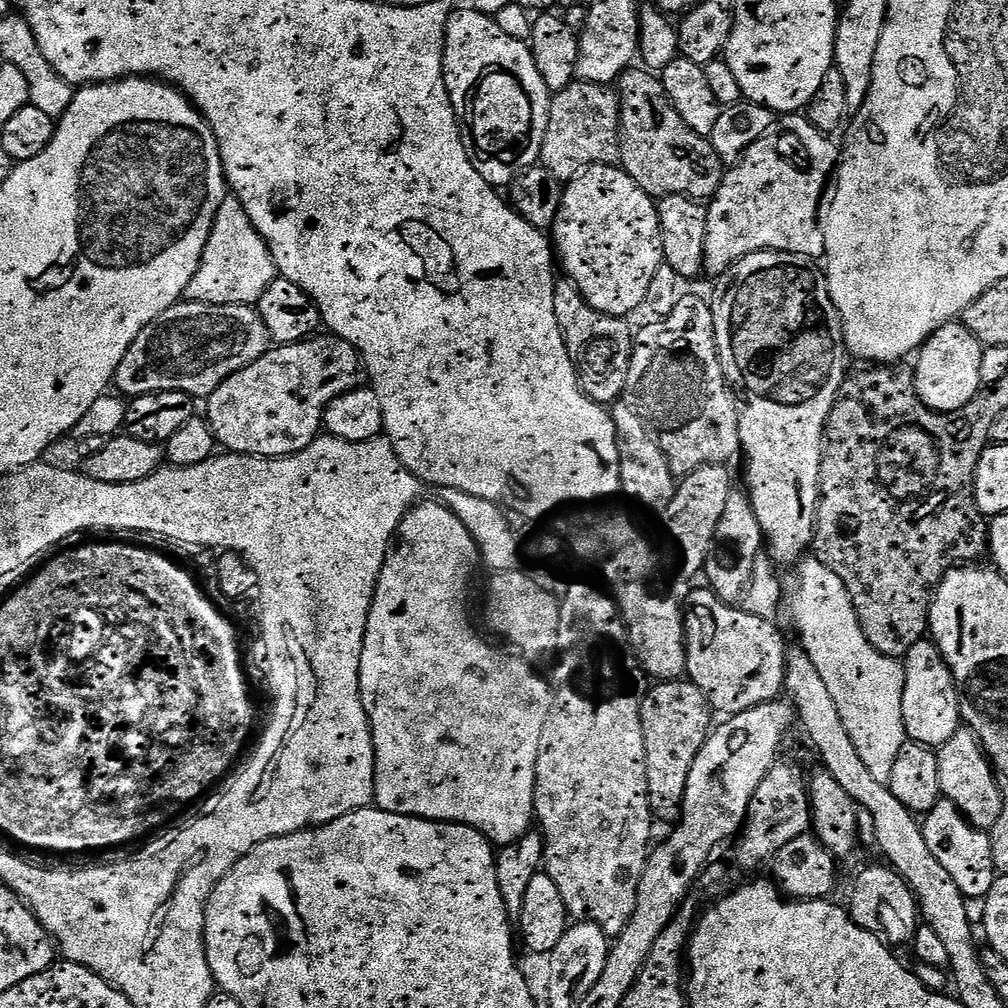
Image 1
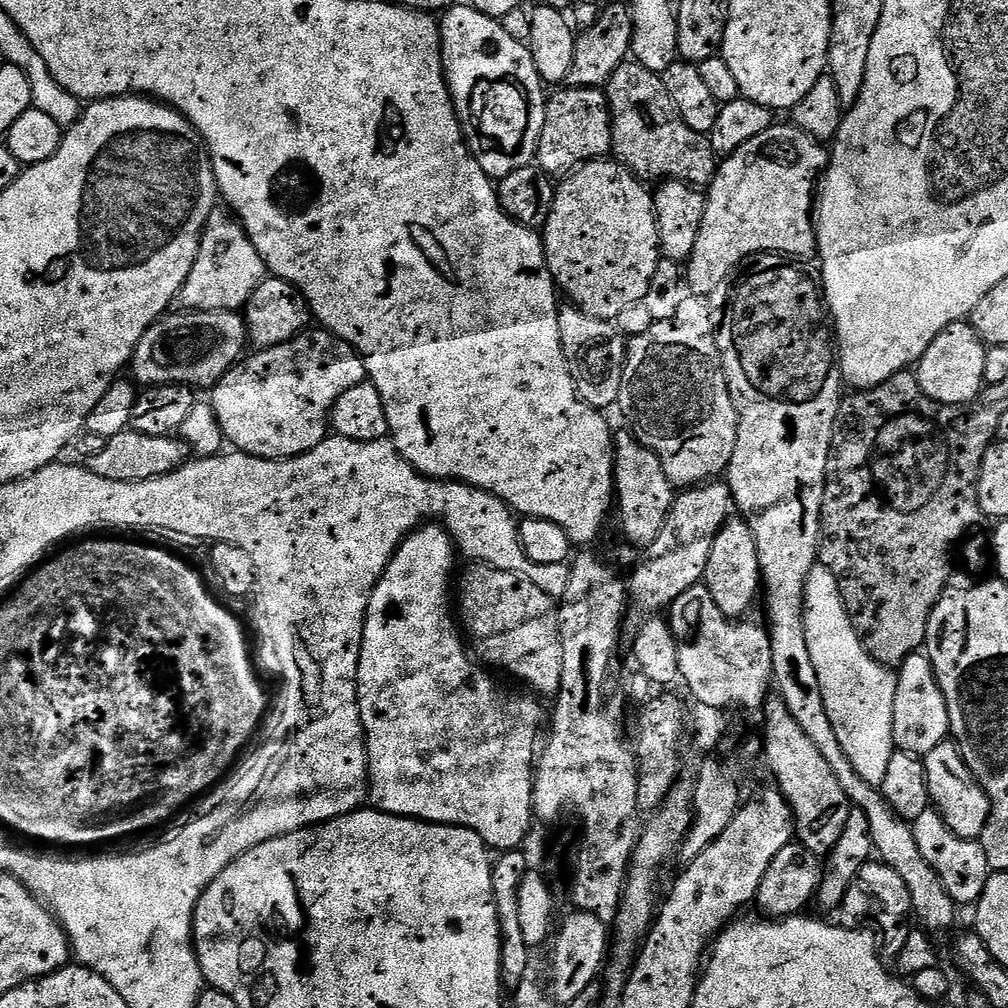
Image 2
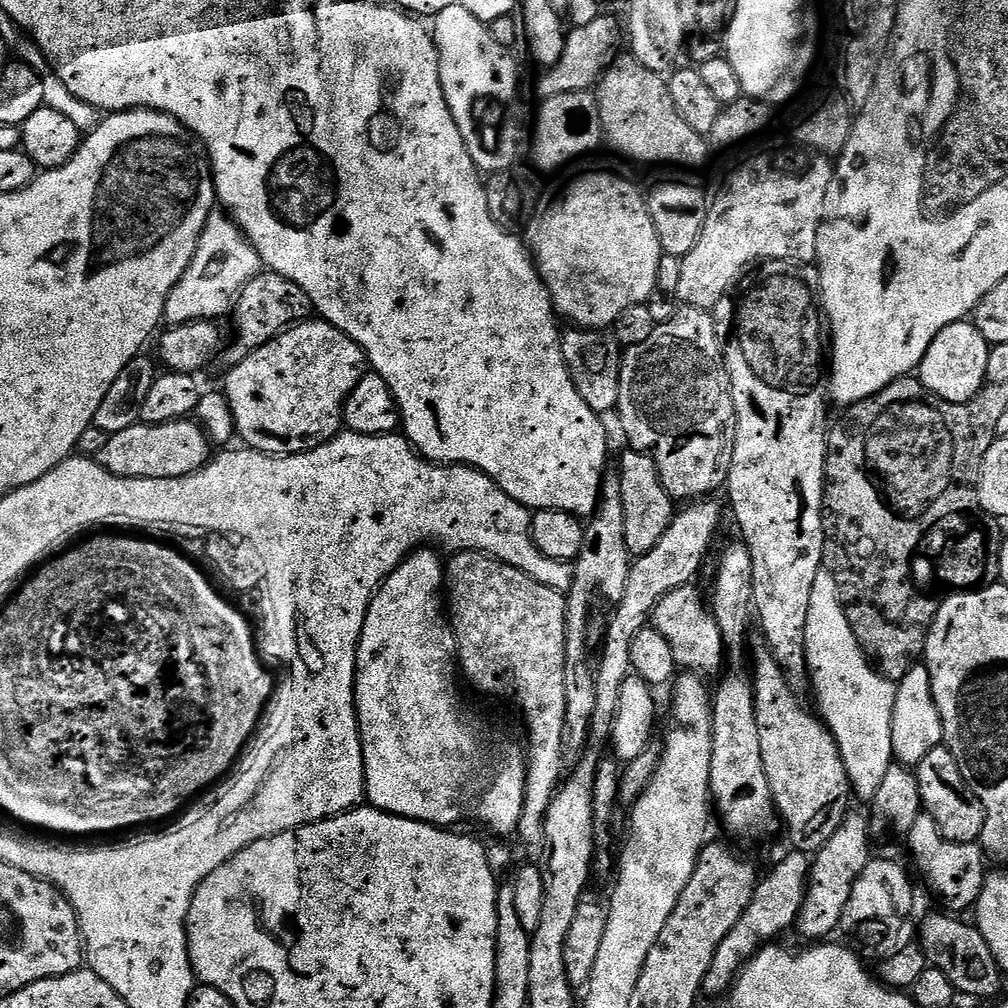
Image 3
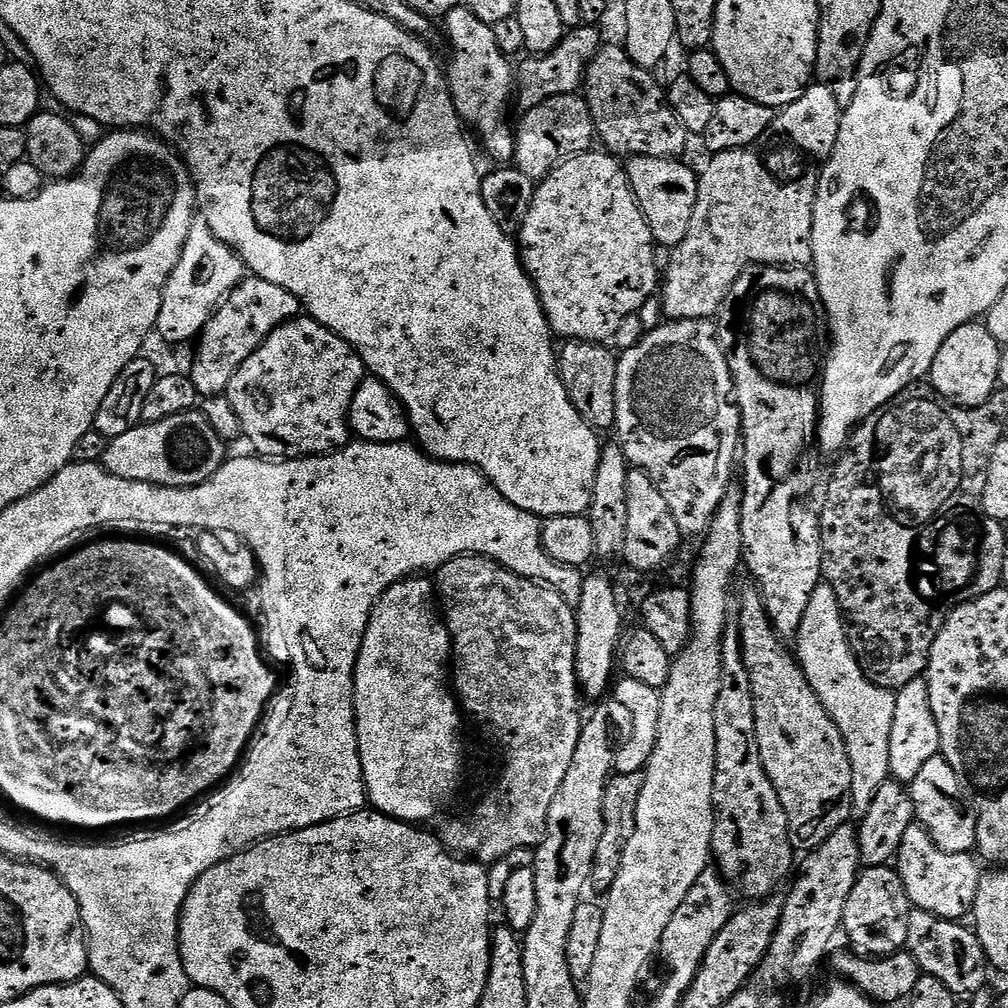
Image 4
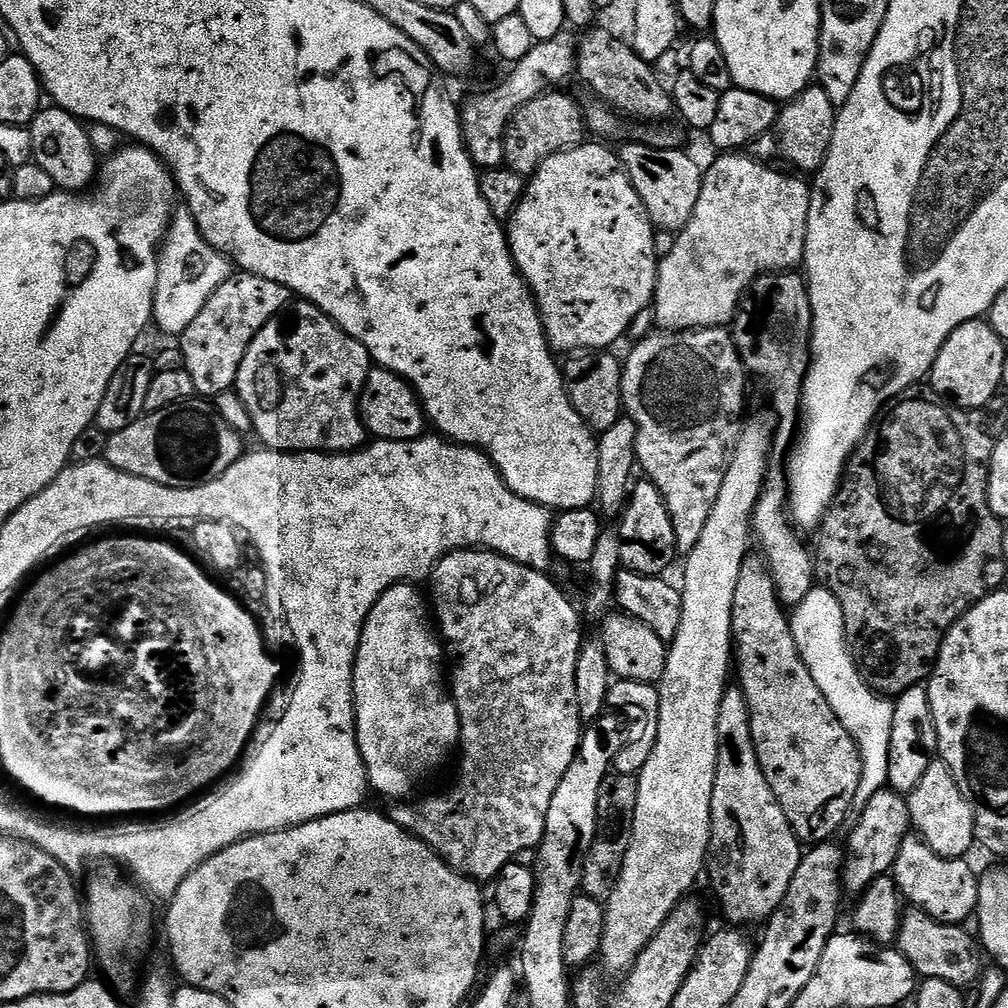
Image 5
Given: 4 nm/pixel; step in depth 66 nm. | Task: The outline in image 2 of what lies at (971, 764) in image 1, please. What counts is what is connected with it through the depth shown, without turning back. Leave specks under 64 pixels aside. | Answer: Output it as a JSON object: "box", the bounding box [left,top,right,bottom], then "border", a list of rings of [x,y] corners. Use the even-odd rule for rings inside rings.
{"box":[923,739,992,841],"border":[[[951,739],[943,740],[928,756],[923,757],[928,783],[928,798],[944,821],[960,838],[979,841],[992,816],[992,803],[982,786],[972,777],[960,747]]]}

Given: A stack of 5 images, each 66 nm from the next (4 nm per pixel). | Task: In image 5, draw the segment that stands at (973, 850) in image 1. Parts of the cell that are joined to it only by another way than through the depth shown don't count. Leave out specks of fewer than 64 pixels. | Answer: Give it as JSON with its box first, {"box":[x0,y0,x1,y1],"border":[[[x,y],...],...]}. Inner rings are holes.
{"box":[892,834,980,925],"border":[[[909,834],[904,837],[902,846],[898,850],[896,864],[892,868],[900,895],[905,901],[913,905],[913,909],[925,912],[941,924],[963,925],[964,920],[973,919],[976,903],[978,902],[978,886],[980,881],[977,873],[972,873],[967,859],[947,860],[937,856],[936,852],[919,835]]]}

